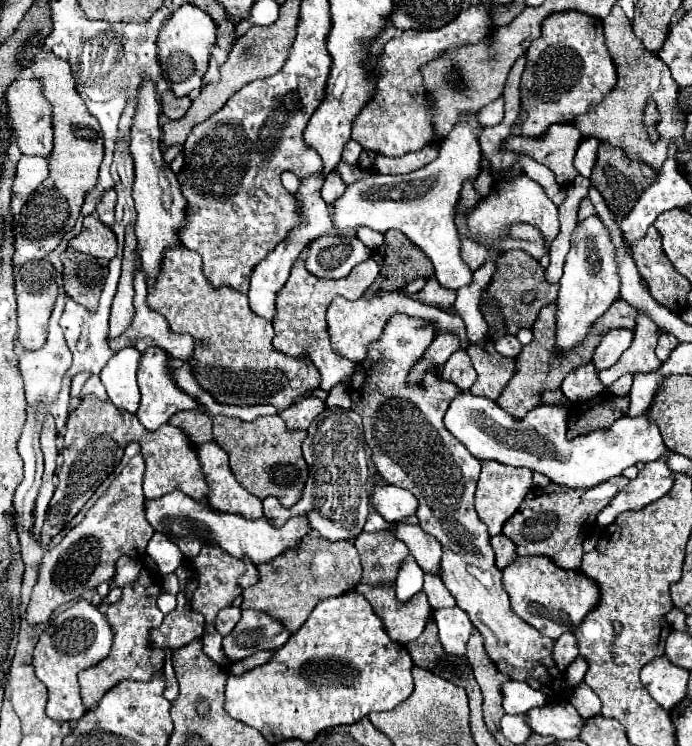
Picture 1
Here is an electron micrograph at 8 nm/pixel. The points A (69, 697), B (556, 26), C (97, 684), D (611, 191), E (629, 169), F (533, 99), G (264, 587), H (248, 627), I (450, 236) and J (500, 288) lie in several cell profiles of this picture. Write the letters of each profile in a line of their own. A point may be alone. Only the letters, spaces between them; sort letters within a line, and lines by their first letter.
A
B F
C
D E
G
H
I
J

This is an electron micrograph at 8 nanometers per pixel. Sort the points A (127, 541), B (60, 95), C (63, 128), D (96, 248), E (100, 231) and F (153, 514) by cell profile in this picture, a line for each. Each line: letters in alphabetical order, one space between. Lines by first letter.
A
B C
D E
F

